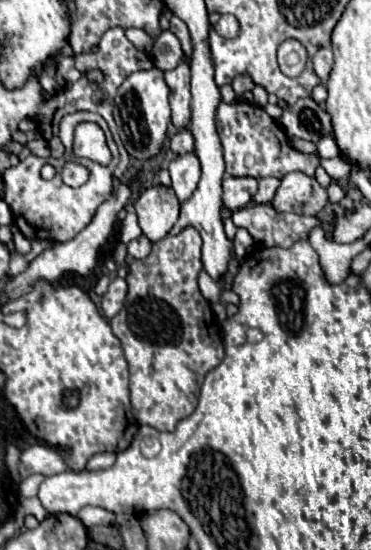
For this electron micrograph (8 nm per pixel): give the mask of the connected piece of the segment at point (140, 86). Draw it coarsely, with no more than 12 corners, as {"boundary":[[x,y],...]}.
{"boundary":[[156,66],[130,74],[114,120],[132,158],[160,152],[170,88]]}

